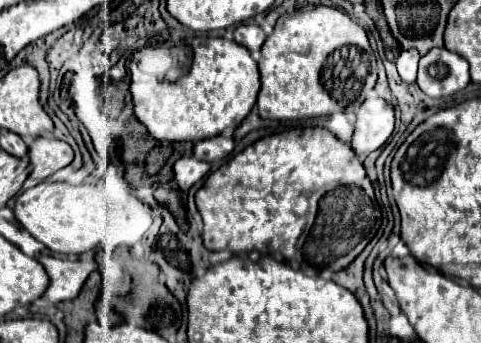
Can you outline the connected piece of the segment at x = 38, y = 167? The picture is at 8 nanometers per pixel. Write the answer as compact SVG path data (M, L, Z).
M52 133L38 137L26 135L22 139L27 144L30 155L29 175L36 181L48 179L52 173L66 167L74 159L74 151L70 149L70 145L60 139L54 139Z

